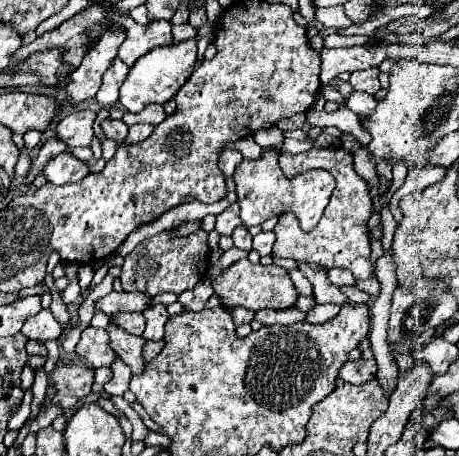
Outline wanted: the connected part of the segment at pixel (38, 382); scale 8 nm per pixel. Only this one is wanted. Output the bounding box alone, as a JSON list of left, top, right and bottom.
[32,367,46,415]

